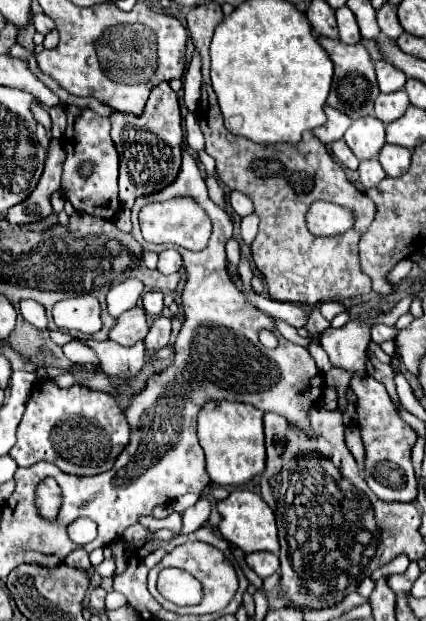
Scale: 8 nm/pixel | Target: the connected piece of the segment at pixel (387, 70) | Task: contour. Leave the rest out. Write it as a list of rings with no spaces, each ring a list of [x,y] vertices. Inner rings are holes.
[[[384,59],[376,61],[376,75],[378,75],[378,85],[382,93],[394,93],[394,91],[404,89],[406,75],[400,69],[396,69],[392,63]]]

